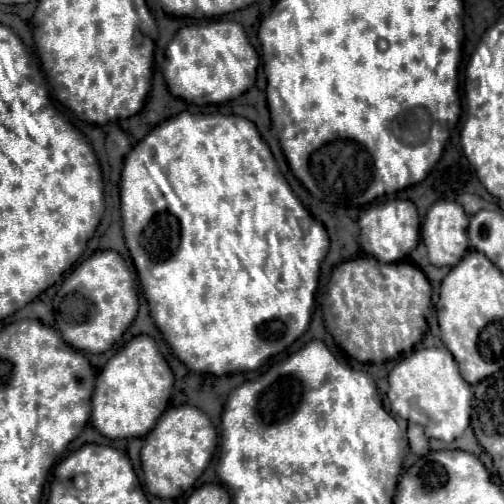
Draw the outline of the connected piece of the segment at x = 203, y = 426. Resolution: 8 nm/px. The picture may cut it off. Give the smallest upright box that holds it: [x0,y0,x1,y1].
[141,405,217,499]

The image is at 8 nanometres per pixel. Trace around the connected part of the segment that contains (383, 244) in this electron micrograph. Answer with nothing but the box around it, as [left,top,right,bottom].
[359,199,419,261]

